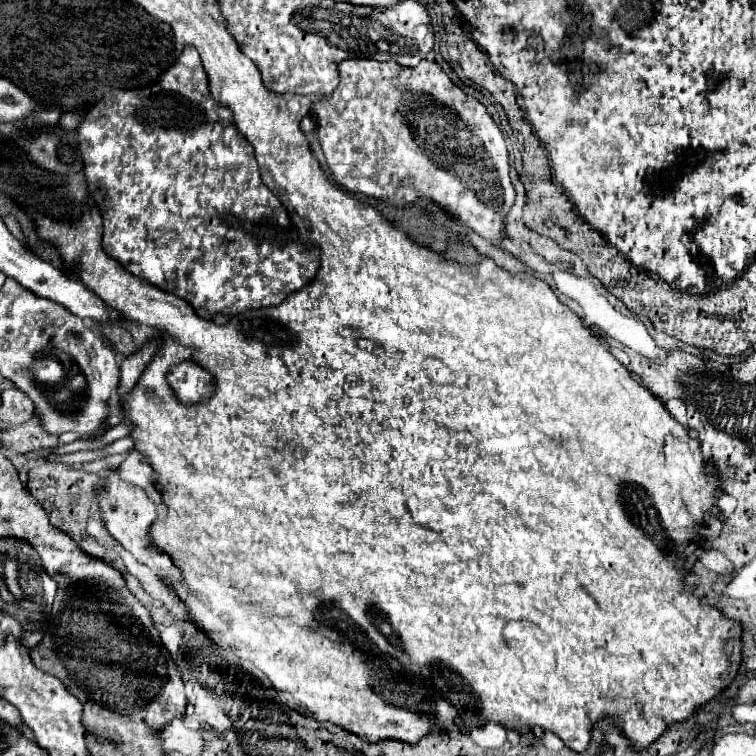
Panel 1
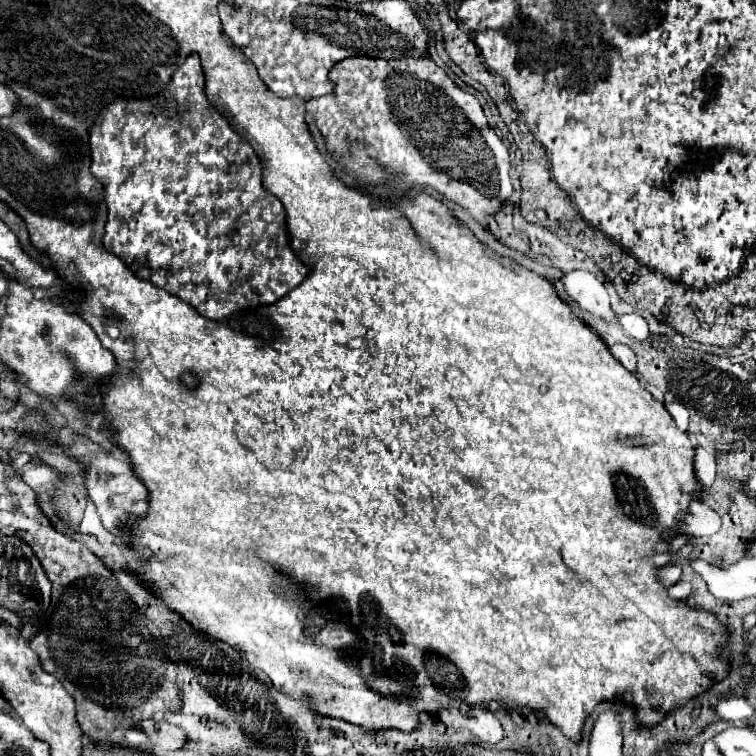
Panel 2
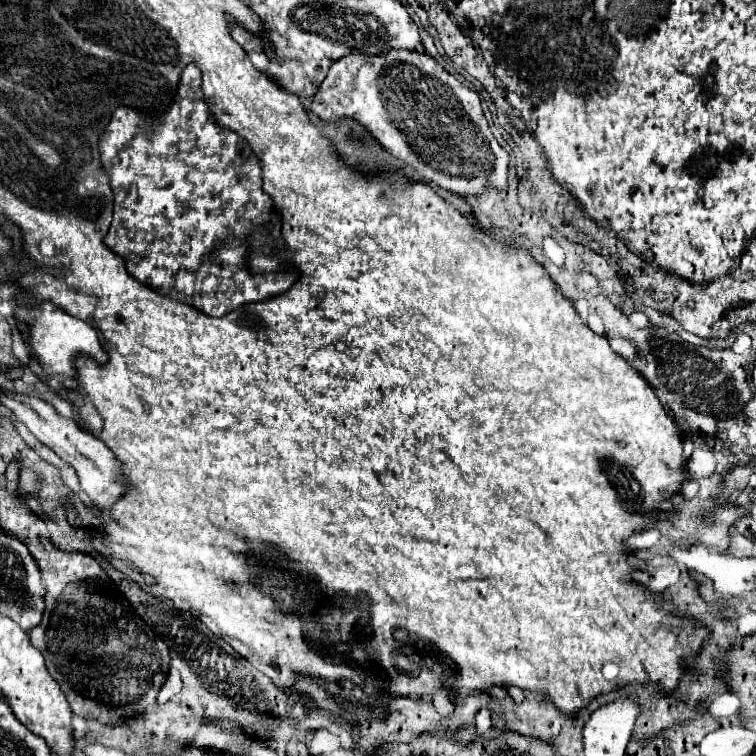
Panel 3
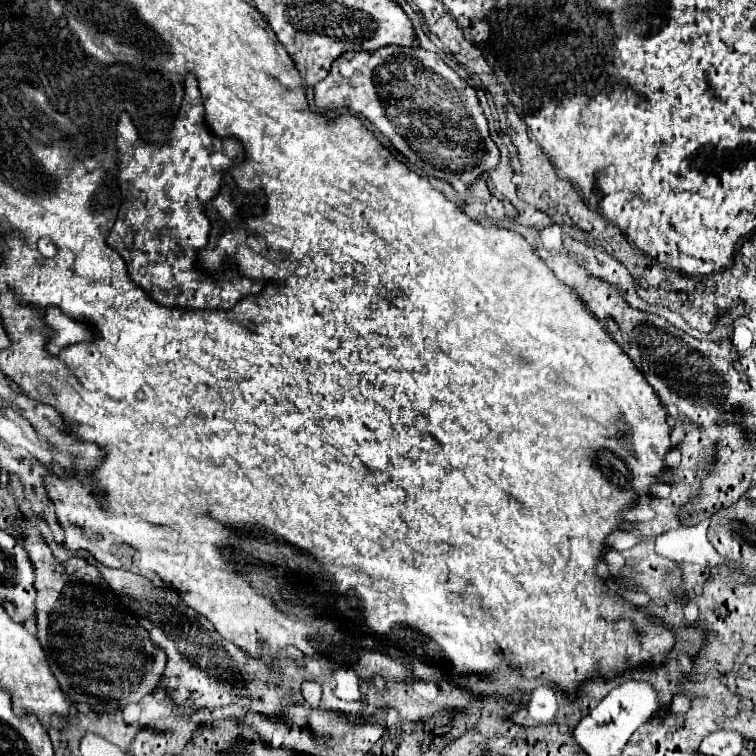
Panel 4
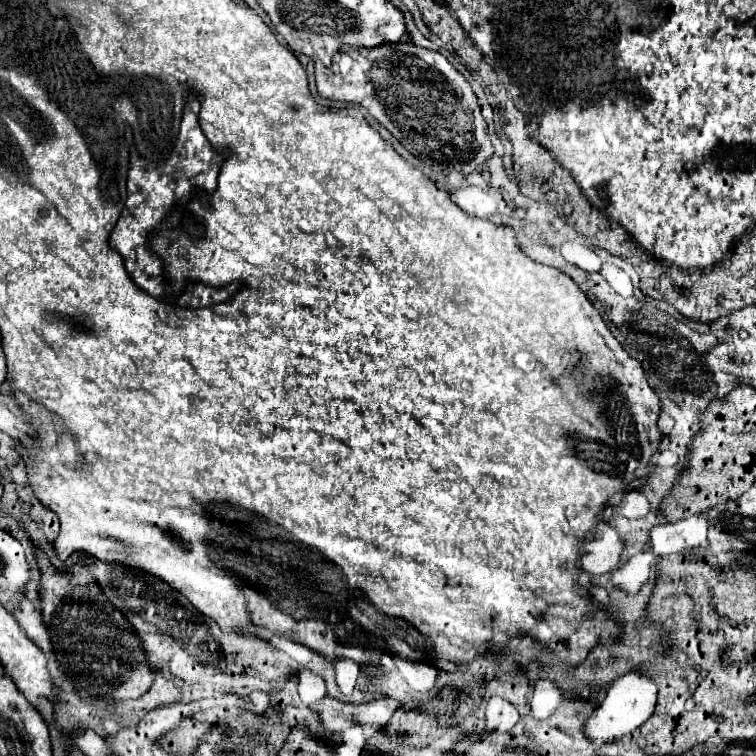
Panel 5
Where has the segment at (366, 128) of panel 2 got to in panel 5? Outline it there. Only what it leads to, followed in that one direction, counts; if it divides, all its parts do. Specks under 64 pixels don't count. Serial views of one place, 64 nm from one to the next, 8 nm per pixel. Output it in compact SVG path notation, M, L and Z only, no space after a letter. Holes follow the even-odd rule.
M412 42L384 44L380 48L350 48L350 50L338 52L332 58L330 68L320 68L320 64L316 66L316 88L322 100L330 98L330 100L358 104L366 108L368 114L378 124L382 124L410 154L414 154L420 160L432 160L434 164L442 166L442 170L456 166L466 176L494 156L494 146L486 134L486 120L480 114L478 98L472 86L440 52L420 48ZM376 68L380 68L378 74L382 70L390 70L388 82L392 82L392 86L382 88L382 84L380 86L374 84L372 70Z

